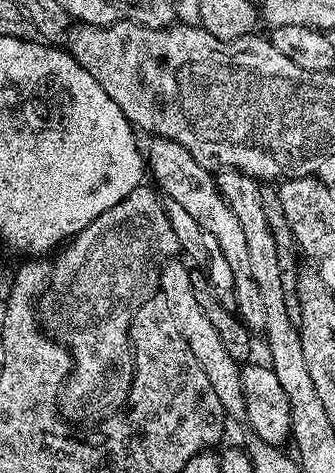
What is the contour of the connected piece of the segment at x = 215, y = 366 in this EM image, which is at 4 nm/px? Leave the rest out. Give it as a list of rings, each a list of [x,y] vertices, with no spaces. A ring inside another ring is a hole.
[[[169,259],[162,264],[159,296],[167,299],[171,315],[179,326],[179,332],[182,333],[183,339],[187,339],[187,347],[191,347],[191,355],[199,359],[199,367],[203,367],[211,387],[215,387],[215,395],[219,395],[219,403],[223,403],[226,414],[244,414],[242,368],[235,359],[231,359],[231,355],[227,355],[227,347],[223,347],[223,339],[219,339],[219,331],[215,331],[211,319],[207,319],[207,311],[203,311],[203,307],[199,307],[198,301],[195,300],[195,287],[191,287],[191,269],[184,260]]]

